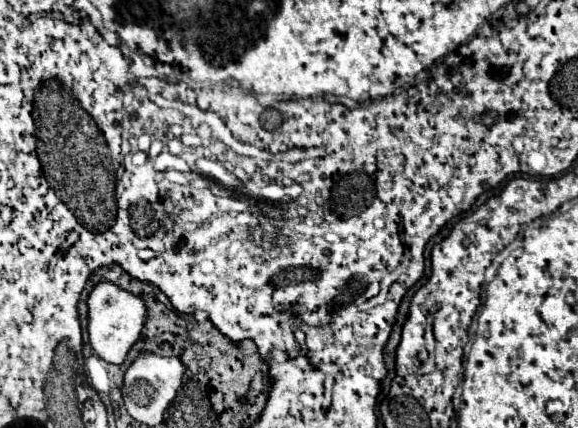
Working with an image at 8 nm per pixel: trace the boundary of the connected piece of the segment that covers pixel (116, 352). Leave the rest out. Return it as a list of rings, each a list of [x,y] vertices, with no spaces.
[[[110,281],[98,283],[88,297],[88,319],[90,319],[88,331],[90,331],[90,345],[94,353],[108,363],[122,365],[132,345],[140,341],[146,317],[148,317],[146,303],[140,295],[128,293]]]

